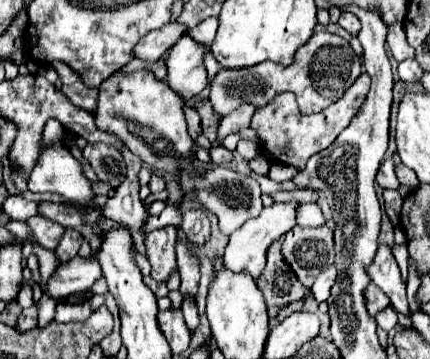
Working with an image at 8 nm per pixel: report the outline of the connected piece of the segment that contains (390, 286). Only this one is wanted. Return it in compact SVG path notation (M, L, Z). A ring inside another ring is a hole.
M381 245L373 263L367 267L369 271L369 279L383 289L383 293L391 299L391 305L395 311L403 313L403 315L411 315L407 297L405 297L405 283L401 279L397 261L391 253L391 249L387 245Z

